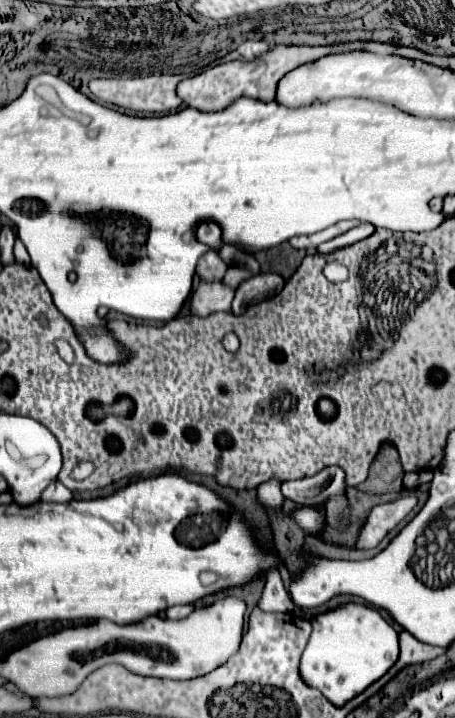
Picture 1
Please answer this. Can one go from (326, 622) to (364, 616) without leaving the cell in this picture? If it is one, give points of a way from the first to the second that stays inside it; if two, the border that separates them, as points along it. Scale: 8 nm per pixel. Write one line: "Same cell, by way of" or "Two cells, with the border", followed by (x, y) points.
Same cell, by way of (354, 614)

